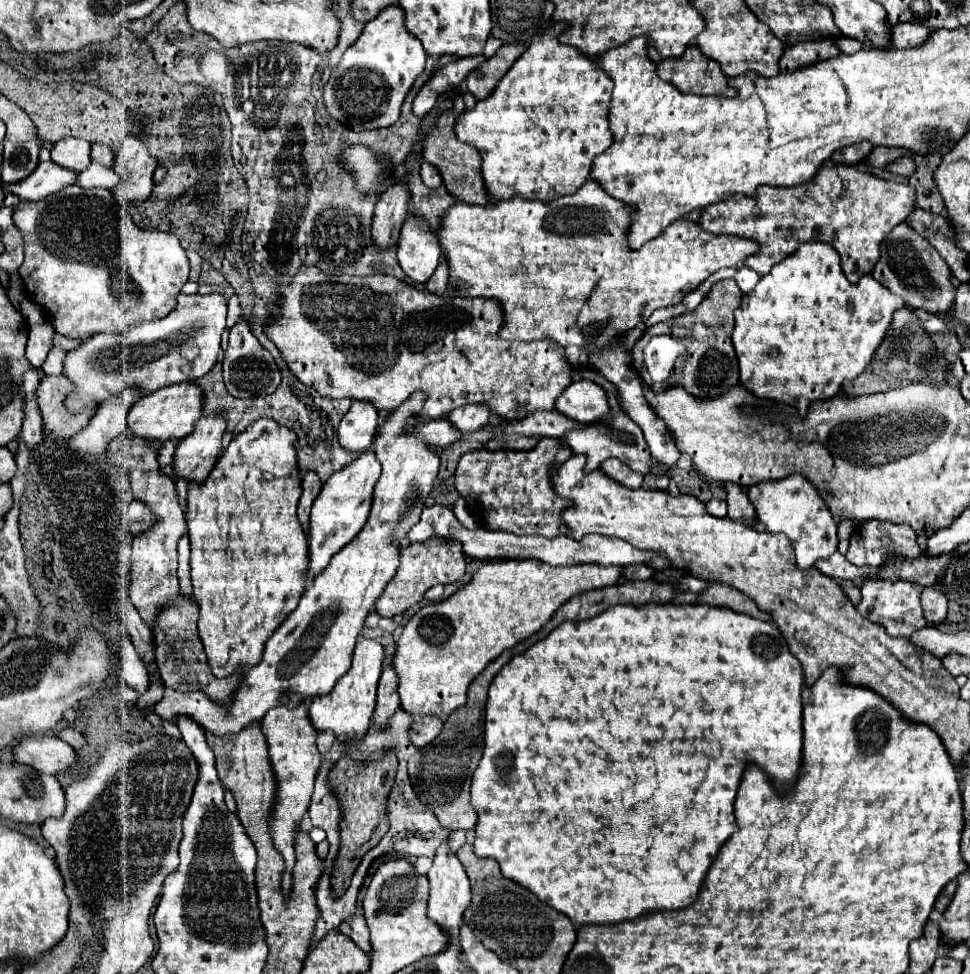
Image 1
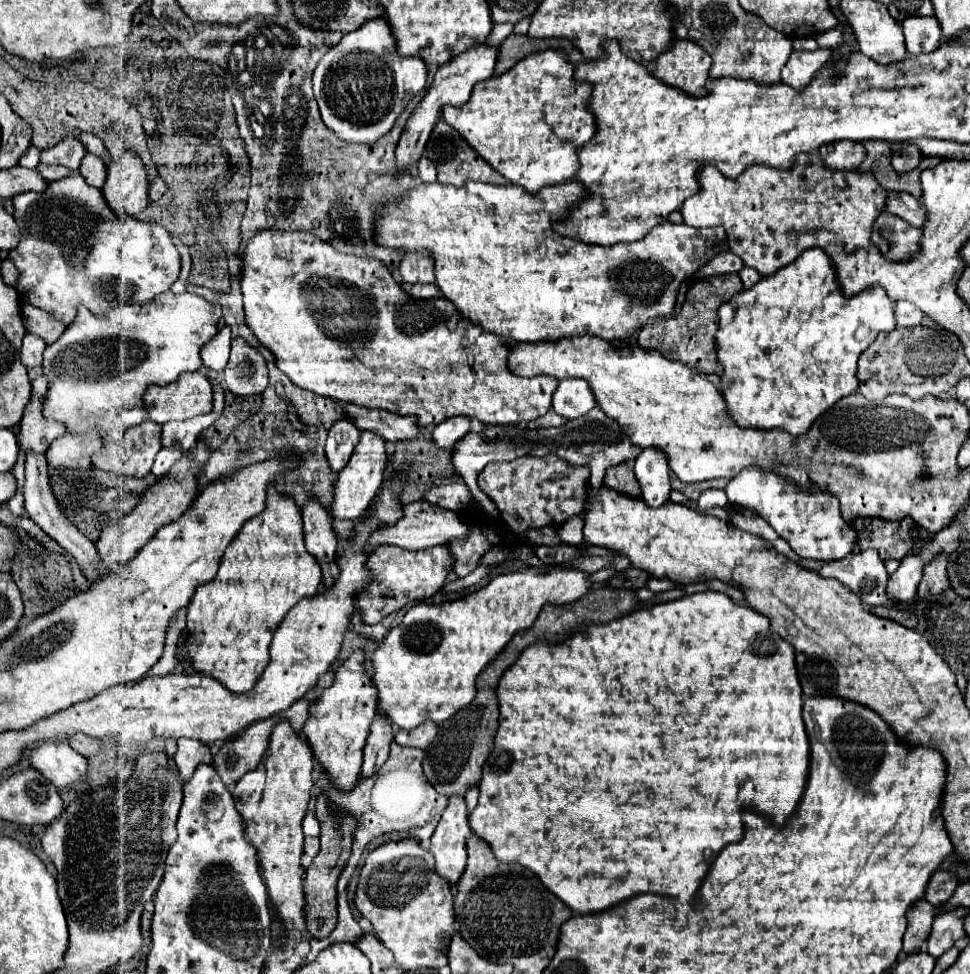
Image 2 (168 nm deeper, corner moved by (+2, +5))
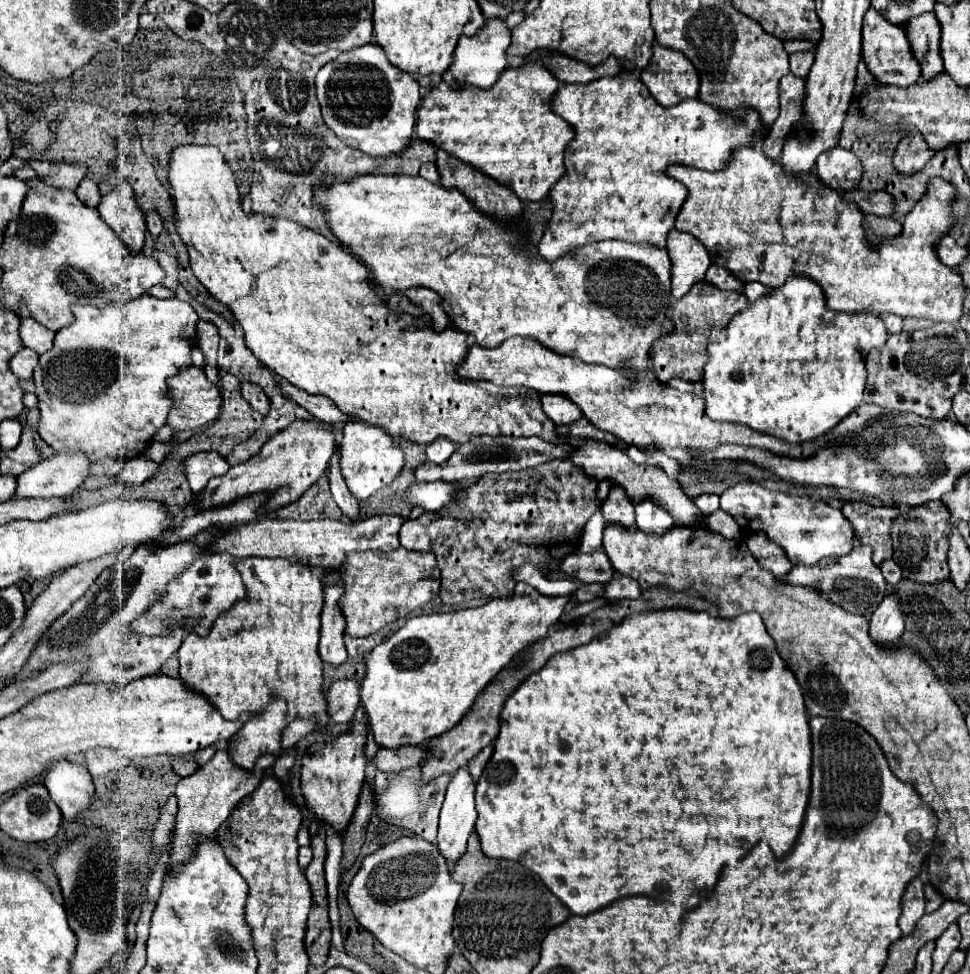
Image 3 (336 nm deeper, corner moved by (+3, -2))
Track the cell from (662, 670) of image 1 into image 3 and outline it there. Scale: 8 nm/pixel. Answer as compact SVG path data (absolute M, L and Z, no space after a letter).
M664 608L664 610L652 610L652 612L640 612L640 614L632 614L628 616L624 622L616 624L614 628L610 628L606 634L596 636L590 644L578 646L574 650L568 652L560 652L554 654L538 672L530 674L524 682L520 682L520 686L508 696L508 700L502 706L500 712L500 734L494 742L494 752L476 784L476 810L478 810L478 820L476 820L476 832L480 836L482 842L482 852L490 858L504 858L504 860L514 860L524 864L526 868L530 868L532 872L536 872L542 882L550 888L550 892L560 898L560 902L564 906L568 906L568 910L572 914L578 916L586 916L590 912L596 912L620 898L626 896L650 896L656 900L670 900L670 902L680 902L686 908L694 908L700 898L710 896L714 890L714 884L718 882L720 870L732 862L732 858L744 858L762 838L764 842L770 844L772 852L782 858L794 844L802 820L804 820L804 812L806 812L806 804L808 804L808 794L810 794L810 764L812 764L812 744L810 744L810 728L808 728L808 714L804 708L804 698L802 698L802 690L794 678L794 674L790 672L790 668L786 666L786 662L780 658L774 640L768 636L762 616L758 616L758 612L748 612L748 614L740 614L732 620L722 618L722 616L710 616L708 612L696 612L690 608Z

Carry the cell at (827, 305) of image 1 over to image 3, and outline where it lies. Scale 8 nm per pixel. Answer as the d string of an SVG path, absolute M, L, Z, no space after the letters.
M790 276L780 288L772 288L766 294L762 294L756 302L748 304L742 312L738 312L722 330L714 330L708 338L708 362L704 366L704 398L706 398L706 414L712 420L722 422L734 422L734 424L746 424L762 434L770 434L794 444L800 444L804 440L814 440L816 436L826 434L830 428L834 428L844 416L848 416L854 408L862 404L862 392L866 384L866 366L864 358L876 346L882 346L888 340L888 330L880 316L872 314L872 310L864 310L858 314L846 314L846 312L834 312L826 306L826 296L822 288L804 276Z

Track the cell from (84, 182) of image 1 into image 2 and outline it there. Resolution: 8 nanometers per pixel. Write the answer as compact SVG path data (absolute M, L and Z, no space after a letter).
M43 163L37 165L37 173L43 179L47 179L47 181L55 181L55 179L63 179L63 177L71 175L71 171L65 169L65 167L59 167L59 165L43 165Z

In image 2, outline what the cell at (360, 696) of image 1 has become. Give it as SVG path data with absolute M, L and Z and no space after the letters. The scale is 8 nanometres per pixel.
M355 651L335 673L331 687L311 705L311 717L305 721L303 735L313 751L315 761L327 773L331 783L341 791L351 791L359 781L363 747L369 737L369 727L375 717L377 693L371 677L363 671L363 651Z

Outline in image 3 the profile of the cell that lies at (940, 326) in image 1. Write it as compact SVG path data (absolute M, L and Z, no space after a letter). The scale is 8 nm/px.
M882 314L880 318L882 318L882 322L886 324L886 328L888 328L888 332L890 332L890 334L894 334L894 332L900 332L900 330L902 330L904 320L902 320L900 316L896 316L896 314Z

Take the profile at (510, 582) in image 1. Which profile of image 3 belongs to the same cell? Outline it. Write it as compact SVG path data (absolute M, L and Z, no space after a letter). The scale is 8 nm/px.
M518 582L514 586L514 592L506 598L494 598L490 602L486 602L484 606L478 608L468 608L468 610L456 610L456 612L442 612L442 614L428 614L428 616L414 616L410 618L398 632L394 632L388 640L384 640L380 646L376 646L368 658L366 658L366 676L362 680L362 706L366 710L366 714L370 716L370 726L372 726L372 734L376 738L376 742L382 748L398 748L398 746L406 746L406 744L424 744L426 740L432 740L448 730L452 730L464 716L466 712L470 712L470 708L474 706L474 702L478 700L478 696L484 692L486 684L490 684L508 664L510 660L514 660L524 648L528 648L530 644L534 644L536 640L544 638L550 630L552 624L556 624L562 614L564 614L564 606L568 604L570 598L566 596L544 596L538 590L534 590L528 584Z

